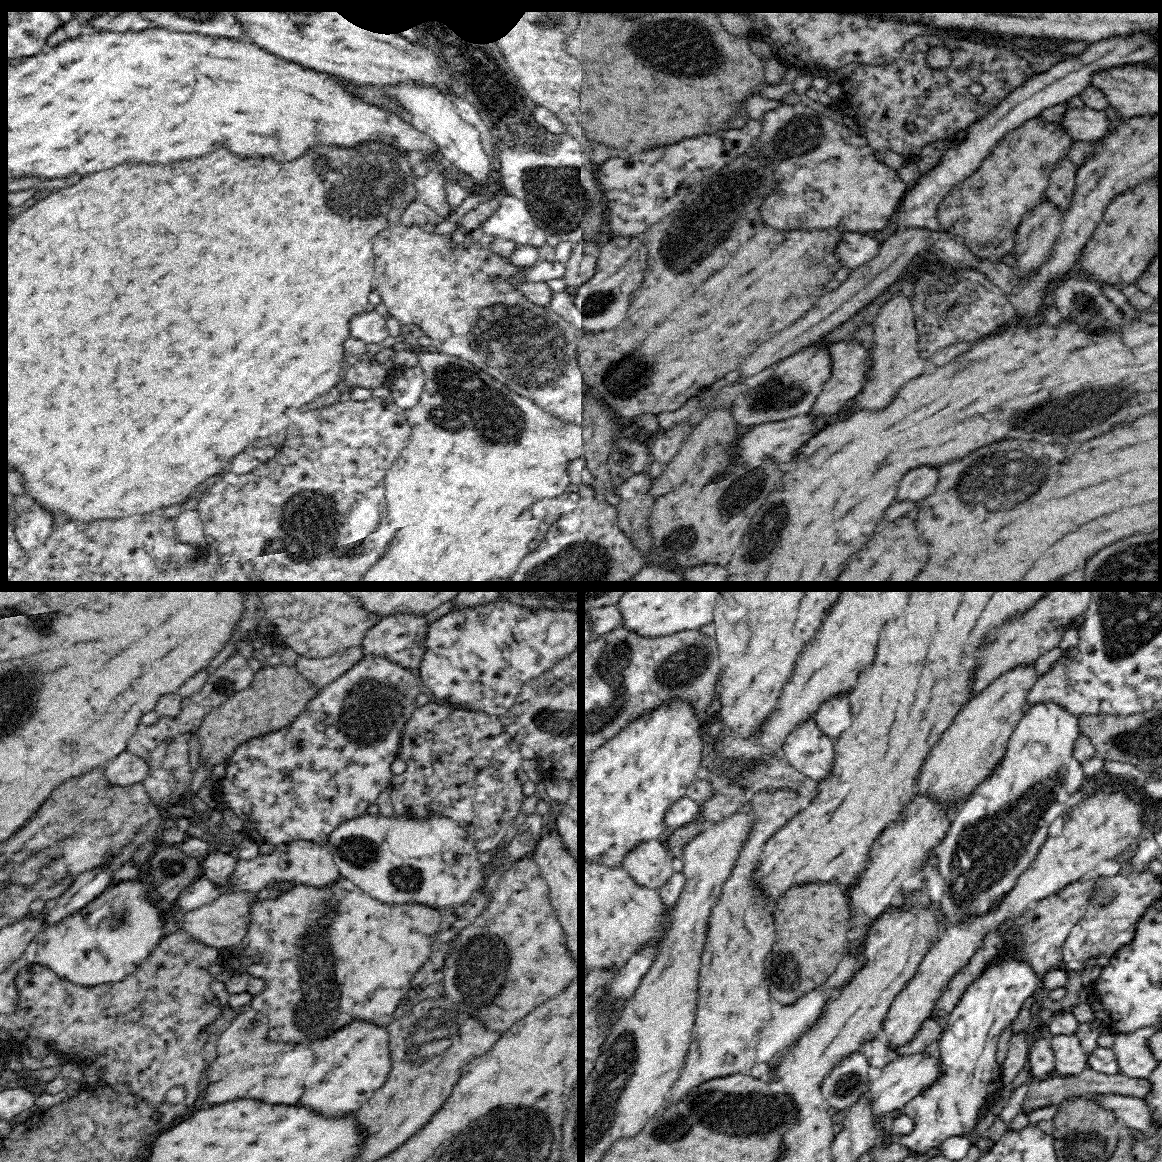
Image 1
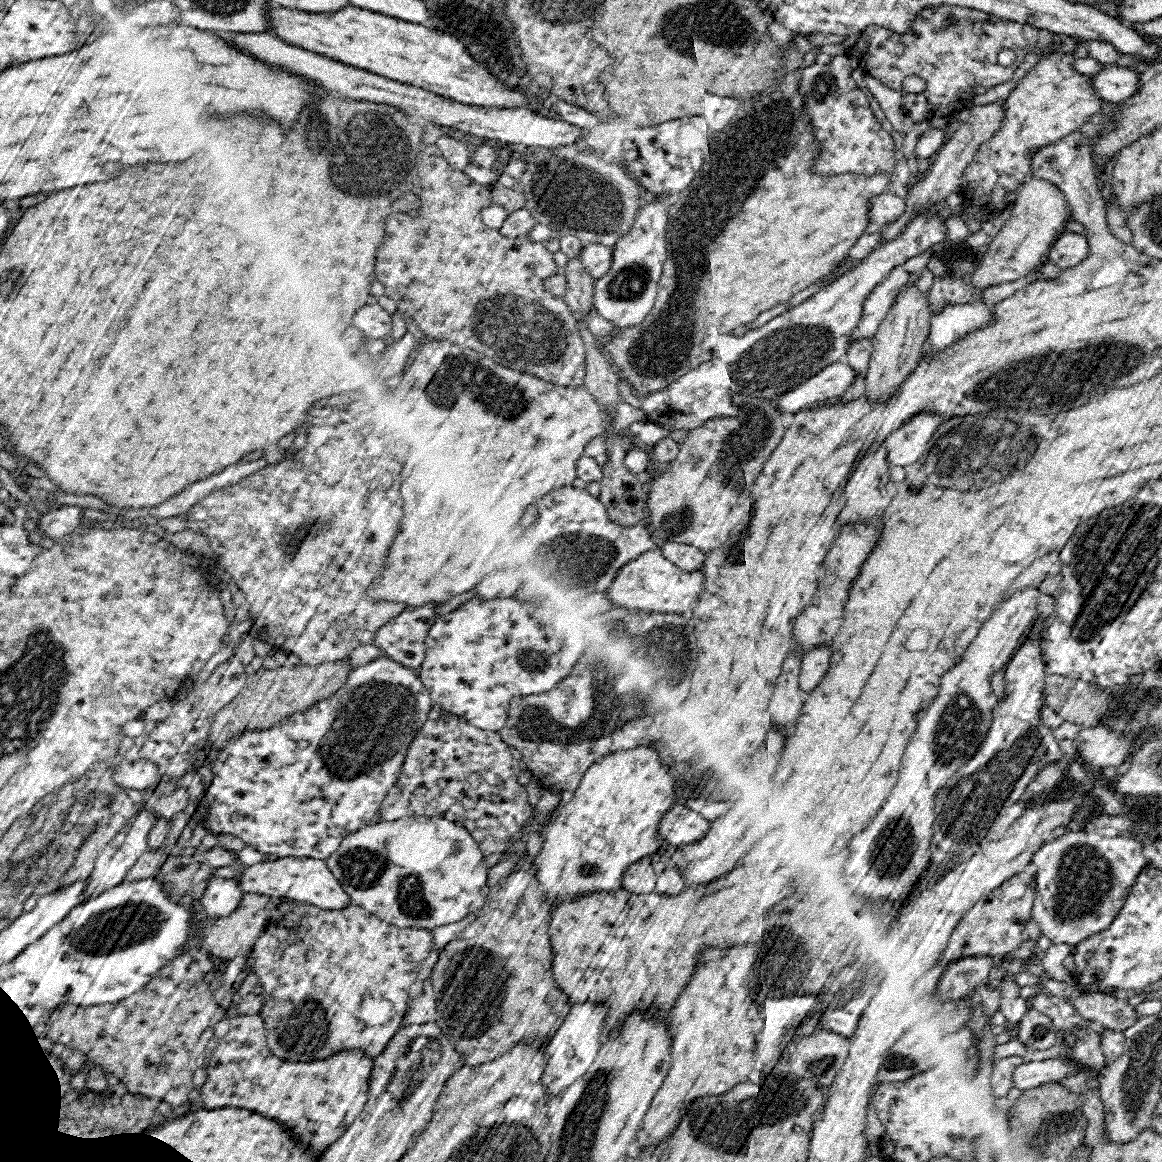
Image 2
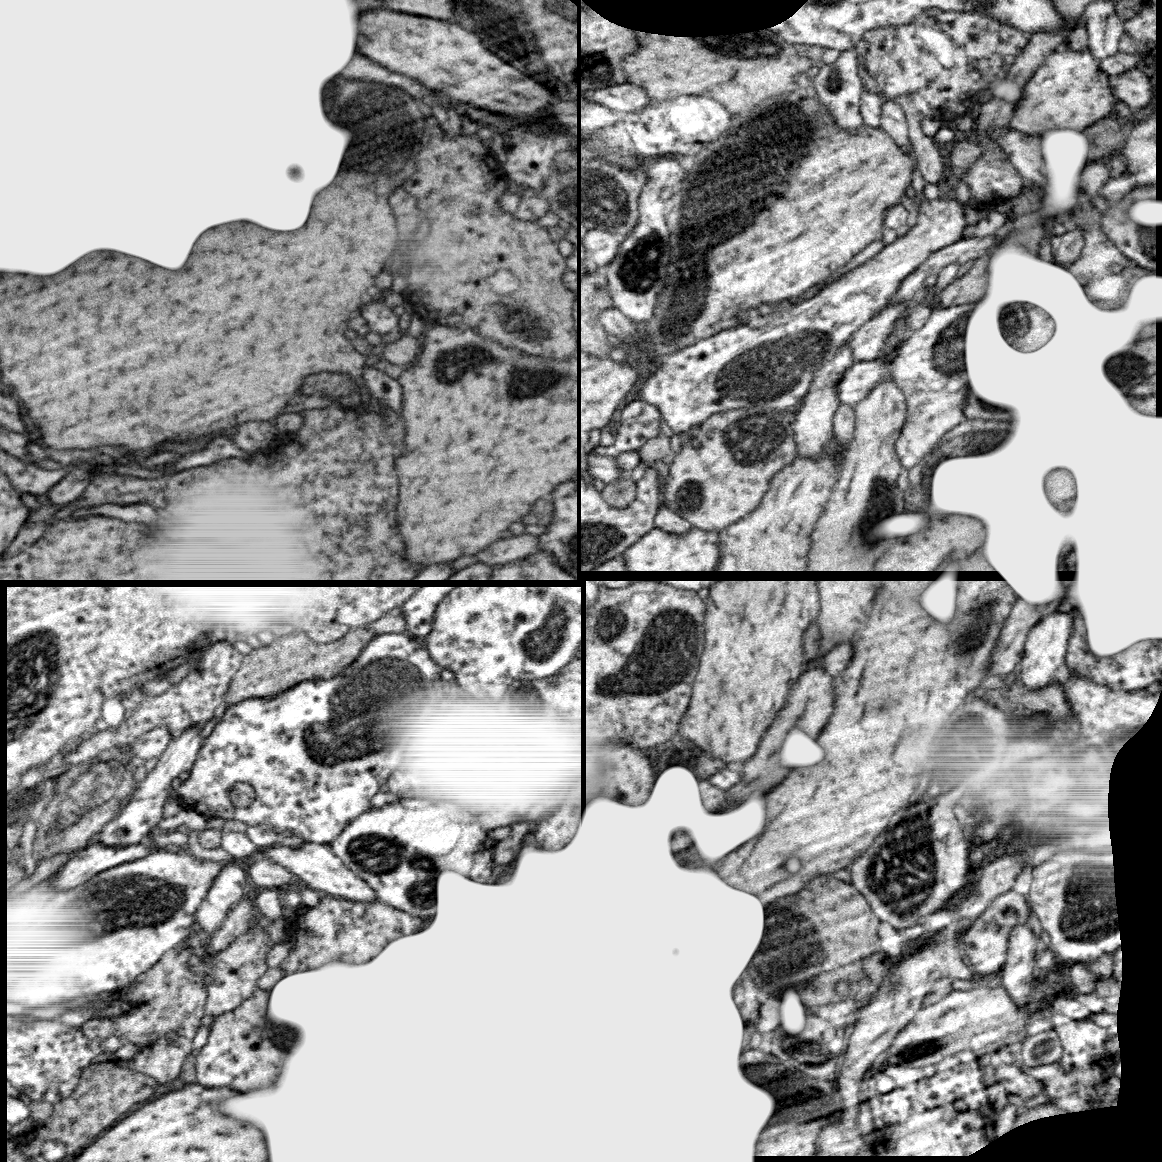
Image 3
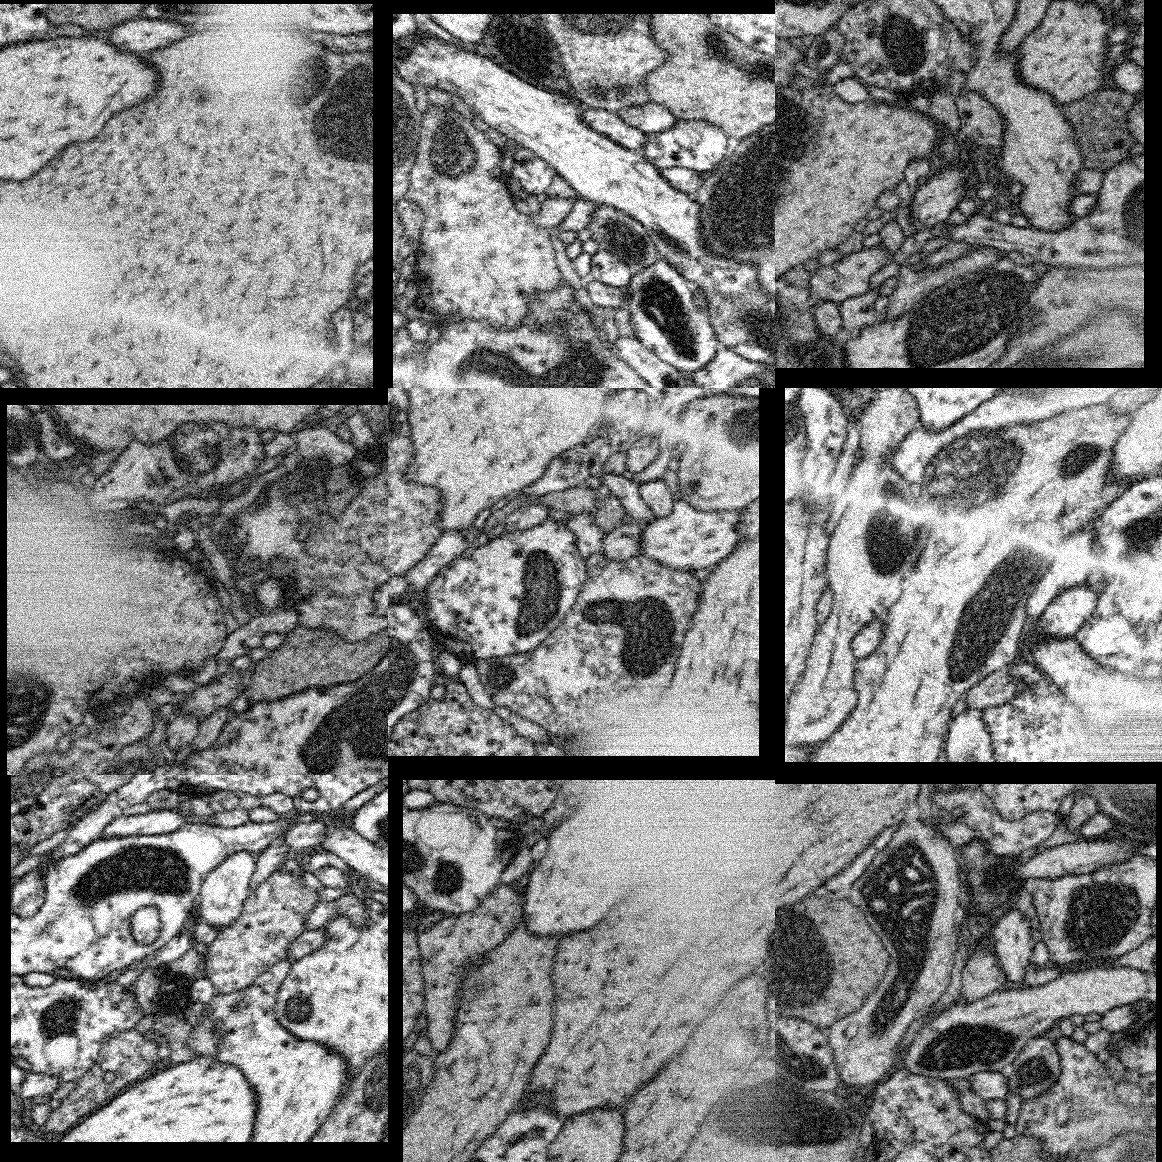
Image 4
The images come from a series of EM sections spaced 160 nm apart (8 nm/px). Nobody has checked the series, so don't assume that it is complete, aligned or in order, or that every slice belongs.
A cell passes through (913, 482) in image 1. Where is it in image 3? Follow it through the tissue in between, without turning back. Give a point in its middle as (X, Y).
(935, 366)

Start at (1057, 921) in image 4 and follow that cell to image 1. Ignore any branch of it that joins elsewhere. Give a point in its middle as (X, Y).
(1119, 901)

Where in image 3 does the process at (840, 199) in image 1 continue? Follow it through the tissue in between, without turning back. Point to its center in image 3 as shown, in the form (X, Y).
(838, 86)

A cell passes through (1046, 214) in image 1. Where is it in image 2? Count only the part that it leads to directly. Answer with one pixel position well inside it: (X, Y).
(1040, 215)

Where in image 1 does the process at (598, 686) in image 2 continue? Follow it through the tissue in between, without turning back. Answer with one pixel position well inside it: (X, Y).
(619, 677)

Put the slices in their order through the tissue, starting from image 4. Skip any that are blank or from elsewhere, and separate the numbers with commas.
4, 3, 2, 1

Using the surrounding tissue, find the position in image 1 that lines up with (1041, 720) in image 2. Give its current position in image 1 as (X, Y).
(1066, 747)

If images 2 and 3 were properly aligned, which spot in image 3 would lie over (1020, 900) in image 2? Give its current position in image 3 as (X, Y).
(1031, 913)

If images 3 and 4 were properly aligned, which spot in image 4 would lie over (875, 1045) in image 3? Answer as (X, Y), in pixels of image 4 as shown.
(872, 1063)

